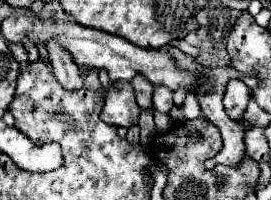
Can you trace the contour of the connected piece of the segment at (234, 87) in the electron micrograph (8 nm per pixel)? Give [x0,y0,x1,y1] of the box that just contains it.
[225,79,251,123]

